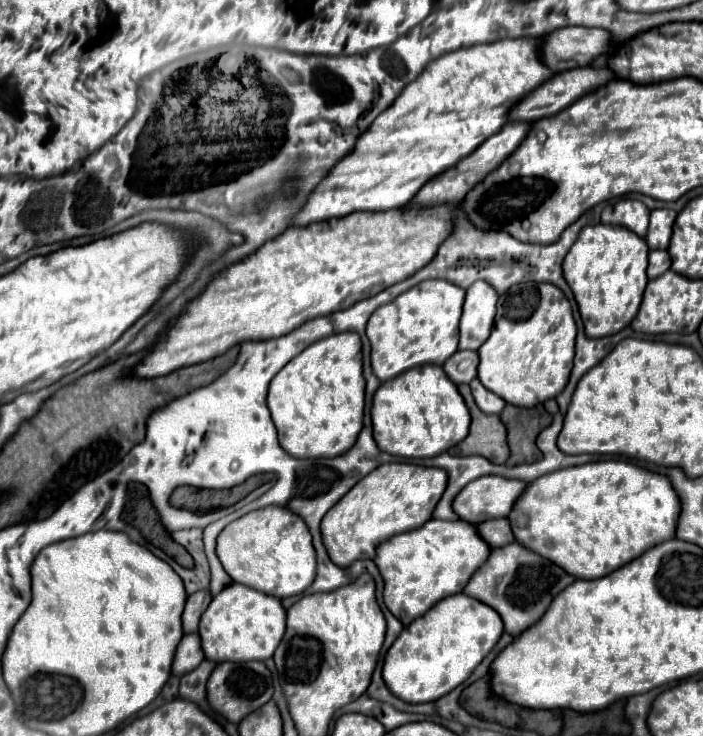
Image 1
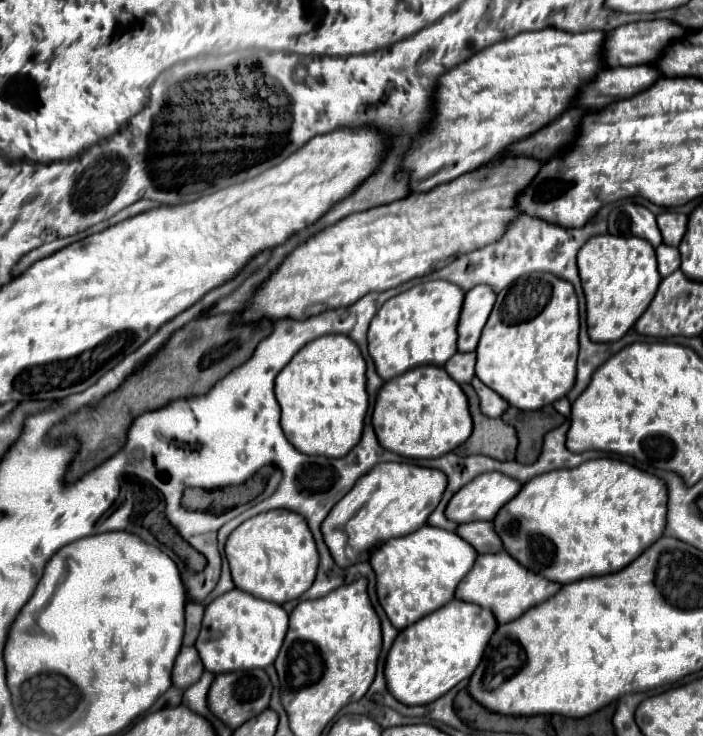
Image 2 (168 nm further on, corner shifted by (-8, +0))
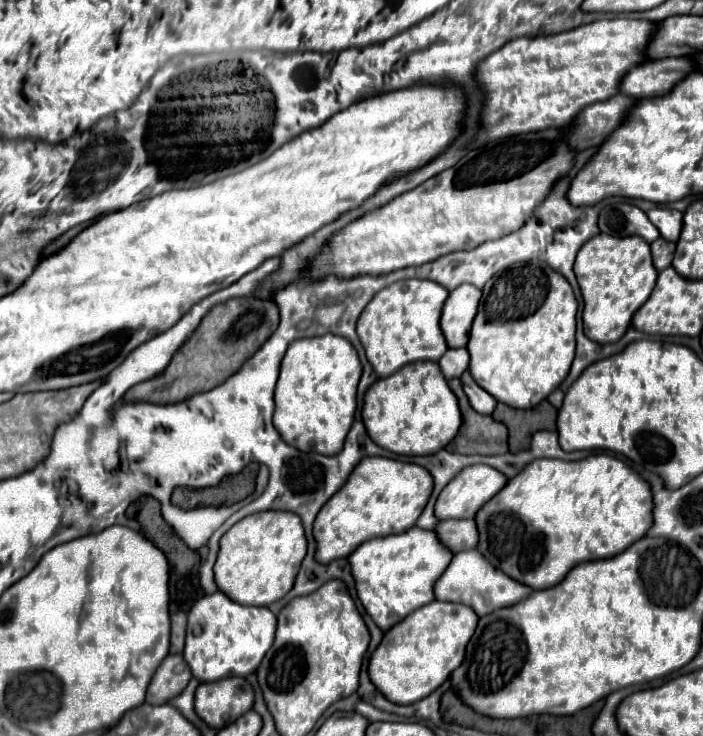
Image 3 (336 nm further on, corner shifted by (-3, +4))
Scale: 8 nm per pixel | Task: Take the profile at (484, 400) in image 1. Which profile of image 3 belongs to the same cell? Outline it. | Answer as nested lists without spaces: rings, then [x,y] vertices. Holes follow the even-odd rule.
[[[464,371],[464,375],[460,379],[462,379],[462,387],[464,387],[464,393],[470,399],[472,409],[478,411],[478,413],[484,413],[484,415],[492,415],[498,401],[472,379],[470,371]]]

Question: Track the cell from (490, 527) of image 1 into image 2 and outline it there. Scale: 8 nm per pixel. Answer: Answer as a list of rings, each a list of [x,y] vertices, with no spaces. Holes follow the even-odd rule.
[[[473,521],[463,523],[455,531],[461,539],[465,539],[477,553],[497,553],[501,551],[501,539],[497,539],[497,533],[493,531],[491,521]]]

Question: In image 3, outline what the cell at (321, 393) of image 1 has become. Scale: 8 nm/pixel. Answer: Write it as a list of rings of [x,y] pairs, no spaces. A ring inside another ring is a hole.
[[[340,335],[296,339],[290,343],[276,383],[274,427],[282,439],[306,453],[336,455],[344,447],[356,411],[356,387],[362,365],[356,349]]]

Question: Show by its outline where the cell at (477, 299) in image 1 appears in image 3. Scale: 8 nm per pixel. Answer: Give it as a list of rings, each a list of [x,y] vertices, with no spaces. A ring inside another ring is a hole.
[[[460,285],[452,291],[444,303],[440,327],[448,347],[466,347],[472,319],[480,305],[480,289],[472,285]]]

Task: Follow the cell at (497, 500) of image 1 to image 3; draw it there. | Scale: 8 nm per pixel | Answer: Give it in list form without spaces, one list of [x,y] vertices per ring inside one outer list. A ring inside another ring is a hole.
[[[472,465],[460,471],[438,495],[436,517],[442,519],[474,519],[476,511],[492,499],[508,479],[488,465]]]

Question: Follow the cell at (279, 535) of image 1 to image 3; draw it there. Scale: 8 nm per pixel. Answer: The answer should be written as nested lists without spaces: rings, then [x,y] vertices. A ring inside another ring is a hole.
[[[260,511],[248,515],[232,525],[220,539],[220,553],[214,565],[216,585],[222,593],[242,605],[270,605],[292,589],[306,549],[308,541],[296,513]]]

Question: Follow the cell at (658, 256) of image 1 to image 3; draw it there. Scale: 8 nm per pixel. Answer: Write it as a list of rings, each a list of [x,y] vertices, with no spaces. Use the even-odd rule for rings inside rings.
[[[656,239],[656,243],[650,245],[652,247],[652,257],[654,257],[654,267],[656,271],[664,271],[666,267],[670,267],[672,263],[672,255],[676,251],[676,243],[666,241],[666,239]]]

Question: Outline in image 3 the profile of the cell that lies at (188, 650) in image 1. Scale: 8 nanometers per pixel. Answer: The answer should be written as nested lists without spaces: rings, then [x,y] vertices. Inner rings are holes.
[[[180,653],[168,655],[152,677],[146,701],[152,705],[168,703],[172,697],[184,691],[190,679],[192,679],[192,671],[188,671],[188,663],[184,663],[184,657]]]

